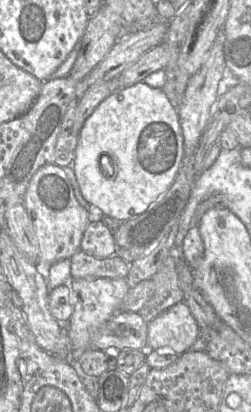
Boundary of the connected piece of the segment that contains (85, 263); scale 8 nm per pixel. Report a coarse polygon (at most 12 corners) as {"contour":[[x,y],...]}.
{"contour":[[80,249],[69,260],[72,279],[126,278],[117,254],[97,258]]}

